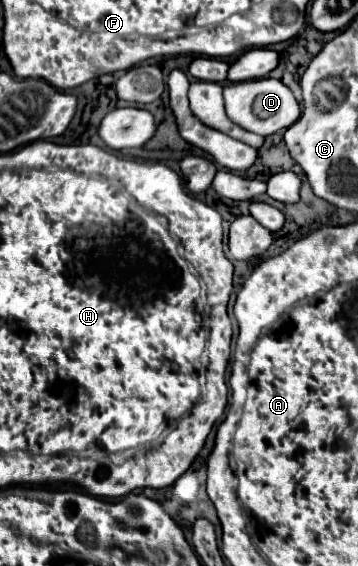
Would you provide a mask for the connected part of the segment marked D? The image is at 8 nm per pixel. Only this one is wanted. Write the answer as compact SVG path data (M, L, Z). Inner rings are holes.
M275 78L227 84L223 88L223 96L225 96L227 116L237 126L261 136L271 136L271 134L277 134L279 130L287 130L301 116L301 108L293 92L281 80L275 80Z

